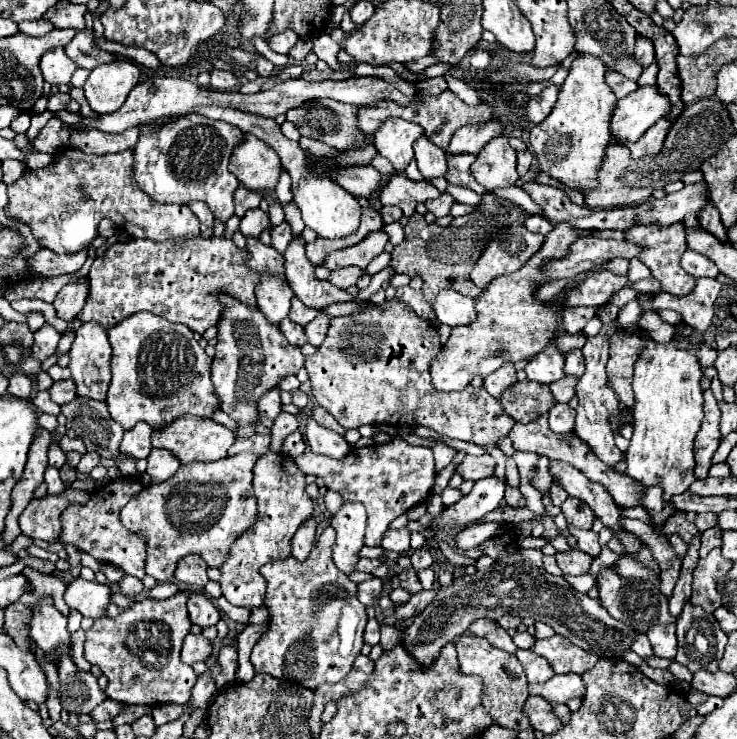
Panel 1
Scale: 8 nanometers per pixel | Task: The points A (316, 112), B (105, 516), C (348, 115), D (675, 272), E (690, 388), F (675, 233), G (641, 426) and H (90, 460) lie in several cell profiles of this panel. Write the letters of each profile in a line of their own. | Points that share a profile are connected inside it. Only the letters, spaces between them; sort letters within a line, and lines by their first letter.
A C
B
D F
E G
H

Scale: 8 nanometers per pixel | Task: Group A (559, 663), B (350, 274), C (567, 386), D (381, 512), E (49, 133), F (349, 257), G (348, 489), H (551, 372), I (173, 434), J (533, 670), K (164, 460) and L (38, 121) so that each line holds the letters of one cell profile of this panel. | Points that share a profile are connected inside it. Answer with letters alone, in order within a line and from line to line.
A
B
C
D G
E
F
H
I
J
K
L

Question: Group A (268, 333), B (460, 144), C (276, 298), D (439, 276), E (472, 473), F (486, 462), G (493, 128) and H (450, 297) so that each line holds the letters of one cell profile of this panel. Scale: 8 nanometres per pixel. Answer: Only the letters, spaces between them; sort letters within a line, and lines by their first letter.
A
B G
C
D
E F
H

